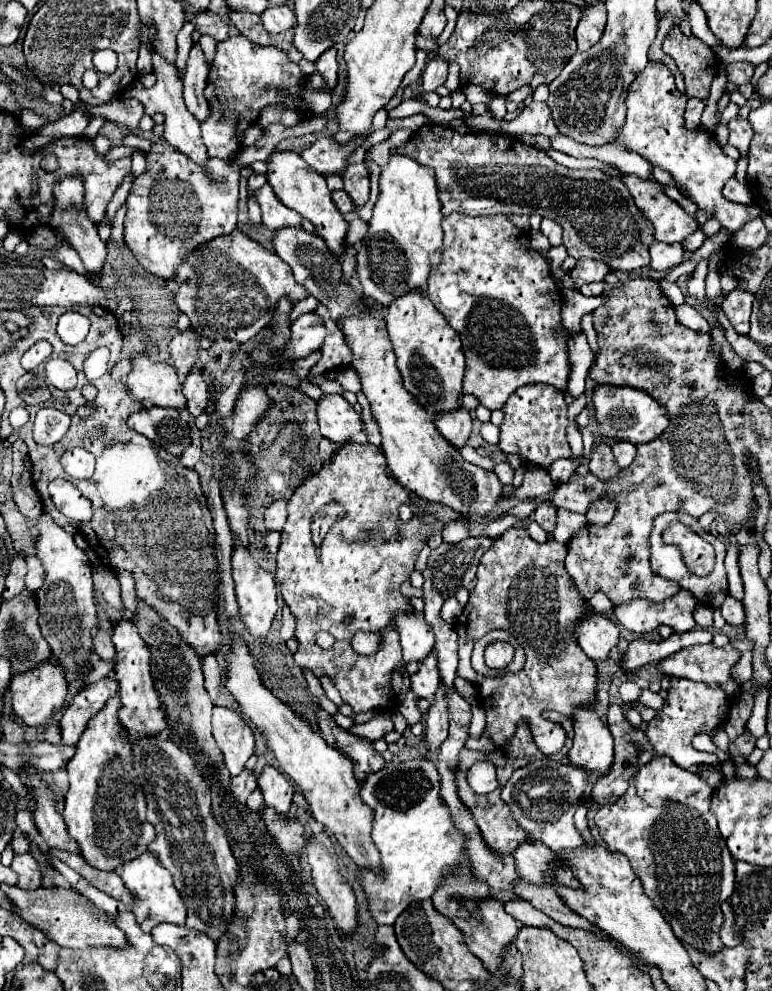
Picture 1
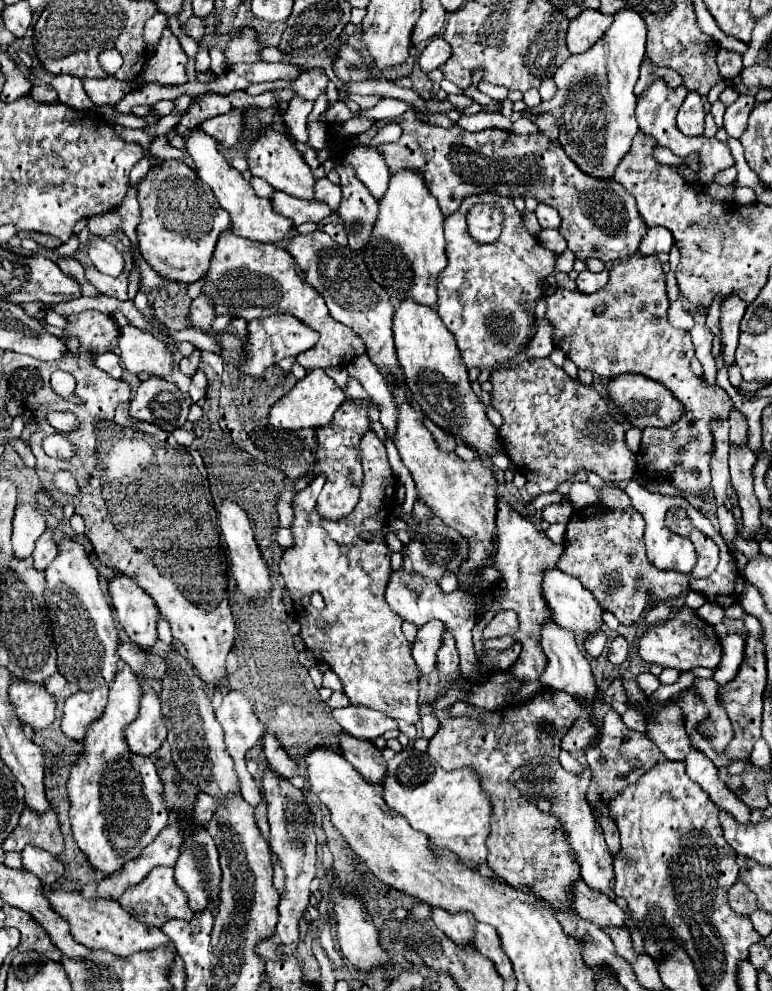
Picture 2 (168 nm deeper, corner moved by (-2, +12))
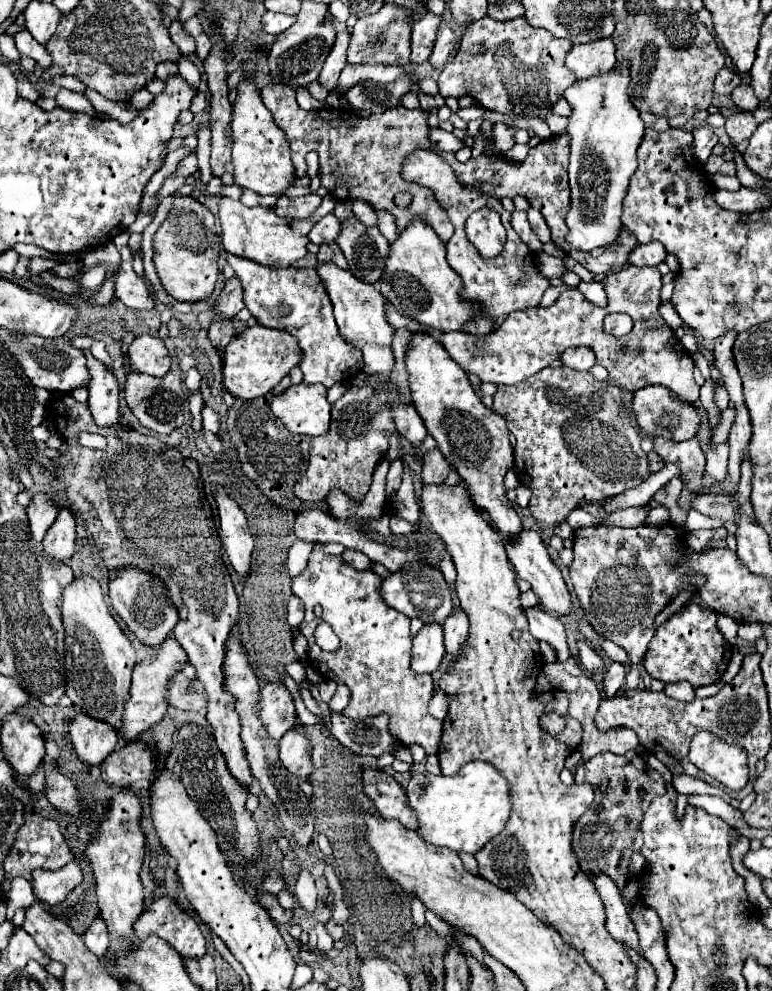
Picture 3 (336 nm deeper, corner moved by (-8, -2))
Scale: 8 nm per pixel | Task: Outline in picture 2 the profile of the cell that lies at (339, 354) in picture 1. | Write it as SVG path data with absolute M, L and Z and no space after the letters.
M228 229L222 231L218 245L212 255L210 271L206 273L206 287L202 293L210 293L214 297L218 315L232 315L242 317L246 321L268 317L276 313L286 313L296 319L300 319L304 325L320 333L320 341L316 347L310 347L302 355L296 357L296 361L306 369L328 369L328 367L346 367L352 359L360 357L362 341L346 329L346 325L338 325L328 313L326 303L322 301L320 293L306 283L306 277L302 269L298 269L298 263L294 257L286 251L276 247L274 243L260 243L252 239L244 239L238 235L232 235Z

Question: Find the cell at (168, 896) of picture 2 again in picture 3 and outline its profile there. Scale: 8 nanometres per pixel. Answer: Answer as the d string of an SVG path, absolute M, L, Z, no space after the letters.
M160 897L144 909L144 915L134 923L134 931L140 939L156 933L184 957L202 957L206 953L206 939L196 919L184 913L170 897Z

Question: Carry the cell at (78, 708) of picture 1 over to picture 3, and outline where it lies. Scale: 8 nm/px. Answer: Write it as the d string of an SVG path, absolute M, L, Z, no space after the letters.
M78 713L70 725L70 741L82 763L98 765L116 751L118 735L110 723Z

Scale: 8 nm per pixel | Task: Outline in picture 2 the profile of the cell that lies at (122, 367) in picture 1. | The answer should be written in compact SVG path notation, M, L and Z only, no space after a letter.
M106 351L94 357L94 367L102 369L104 373L108 373L112 379L120 379L122 375L122 367L120 367L120 357L114 351Z

